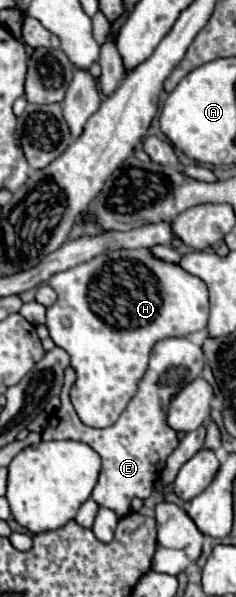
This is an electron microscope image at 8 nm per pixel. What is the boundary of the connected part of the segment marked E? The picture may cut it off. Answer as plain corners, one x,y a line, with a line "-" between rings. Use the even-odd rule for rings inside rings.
187,337
179,339
163,339
159,341
151,351
151,361
145,377
139,383
137,395
129,401
127,409
121,413
121,417
107,429
91,429
83,431
83,425
77,423
75,409
69,401
69,389
75,383
75,371
69,367
65,371
65,385
61,391
61,407
49,419
47,429
43,431
43,441
51,439
73,439
83,441
89,447
93,447
101,455
101,473
97,479
97,485
91,493
91,497
111,511
115,511
117,517
125,517
131,507
133,497
149,497
153,491
153,483
161,469
165,467
165,459
173,453
173,449
179,445
177,433
165,423
167,407
171,397
199,377
203,369
203,351
199,345
191,343
-
159,463
159,469
157,469

